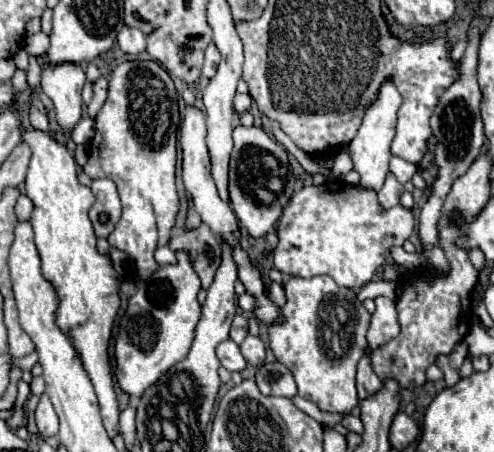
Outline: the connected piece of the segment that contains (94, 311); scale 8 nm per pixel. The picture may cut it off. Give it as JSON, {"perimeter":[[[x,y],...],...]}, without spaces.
{"perimeter":[[[20,126],[22,142],[30,146],[30,166],[26,176],[26,196],[32,200],[32,228],[36,234],[36,246],[42,258],[44,276],[56,286],[60,306],[56,312],[56,322],[64,332],[70,334],[84,370],[88,372],[100,402],[100,414],[108,434],[118,432],[118,402],[114,392],[114,382],[110,376],[108,344],[112,336],[112,324],[120,308],[120,286],[122,278],[112,268],[108,256],[100,256],[96,250],[96,234],[88,220],[88,210],[94,204],[94,194],[88,186],[82,186],[76,178],[76,160],[66,146],[58,144],[50,134]]]}

